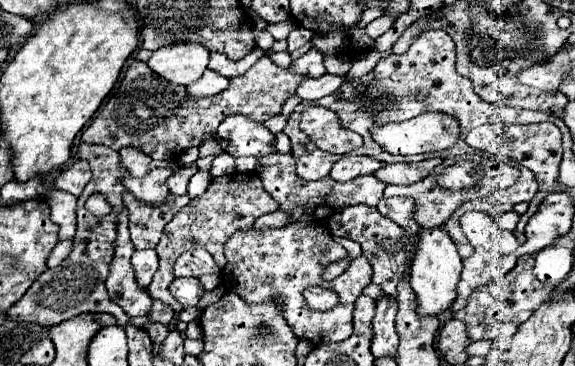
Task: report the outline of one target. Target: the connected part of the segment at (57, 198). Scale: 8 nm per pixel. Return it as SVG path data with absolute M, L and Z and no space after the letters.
M51 190L47 204L51 208L51 220L59 226L59 240L71 240L75 236L77 198L69 196L69 192Z

